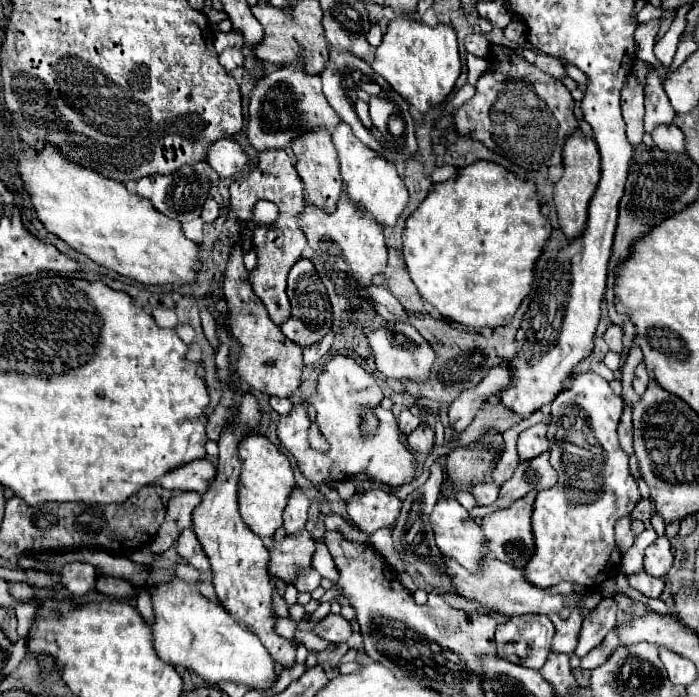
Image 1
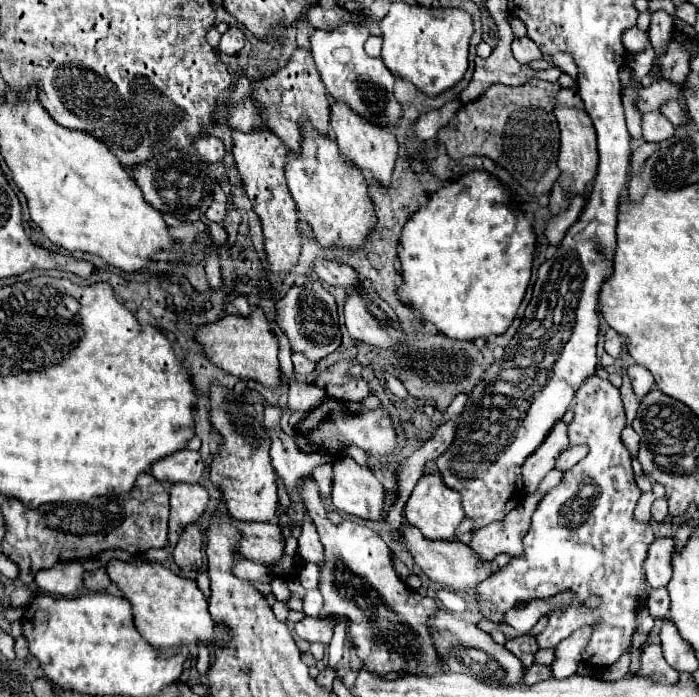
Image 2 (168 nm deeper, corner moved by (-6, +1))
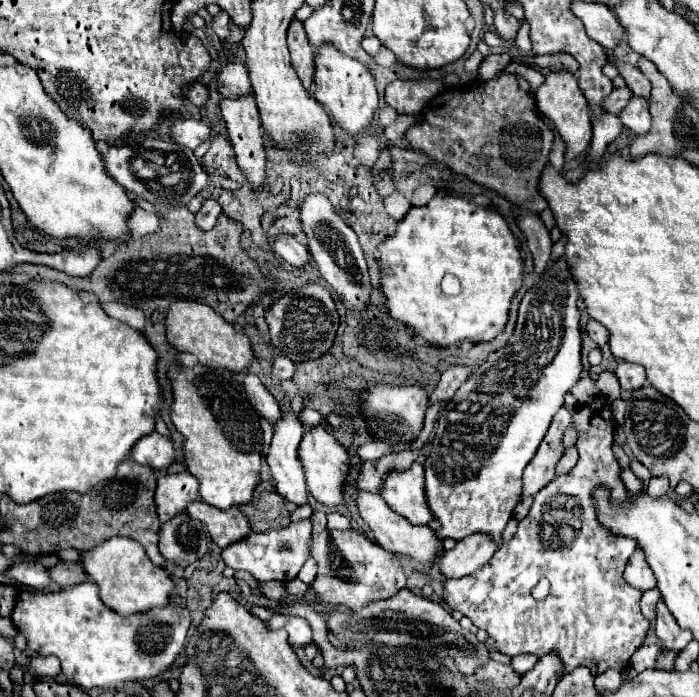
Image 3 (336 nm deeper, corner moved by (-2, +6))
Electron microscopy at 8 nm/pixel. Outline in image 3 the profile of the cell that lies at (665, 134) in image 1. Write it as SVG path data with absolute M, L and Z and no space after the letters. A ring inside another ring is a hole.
M632 96L628 106L618 116L624 128L628 128L632 134L646 134L650 130L650 112L646 98Z

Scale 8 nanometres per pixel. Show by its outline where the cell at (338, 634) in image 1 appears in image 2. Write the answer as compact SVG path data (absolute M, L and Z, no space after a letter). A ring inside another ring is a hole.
M306 617L306 619L302 619L300 623L294 625L294 631L304 641L310 641L310 643L320 641L320 643L328 645L330 639L332 639L336 623L338 623L336 617L316 617L316 619Z

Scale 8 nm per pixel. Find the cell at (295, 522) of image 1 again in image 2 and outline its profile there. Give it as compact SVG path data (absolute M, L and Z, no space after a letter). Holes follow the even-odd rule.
M266 405L264 425L272 437L272 449L270 449L272 465L278 473L278 477L284 481L286 489L294 491L294 489L298 489L304 473L312 473L318 465L326 463L326 459L328 459L328 463L332 463L334 455L324 453L324 451L316 451L316 453L300 451L296 441L278 429L278 419L280 419L280 407Z

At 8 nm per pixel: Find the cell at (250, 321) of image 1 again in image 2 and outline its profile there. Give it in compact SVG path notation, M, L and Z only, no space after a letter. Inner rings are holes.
M252 305L252 311L248 317L226 315L216 323L208 323L200 327L194 337L206 347L208 359L216 367L224 369L226 373L236 375L240 379L254 379L270 389L282 387L282 369L278 361L278 351L280 351L278 339L266 327L266 315L258 305Z

